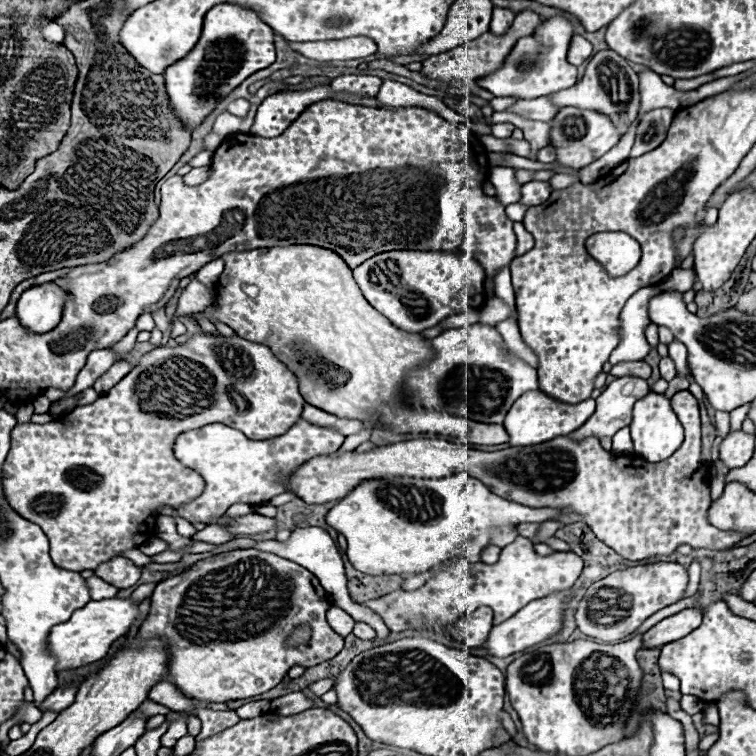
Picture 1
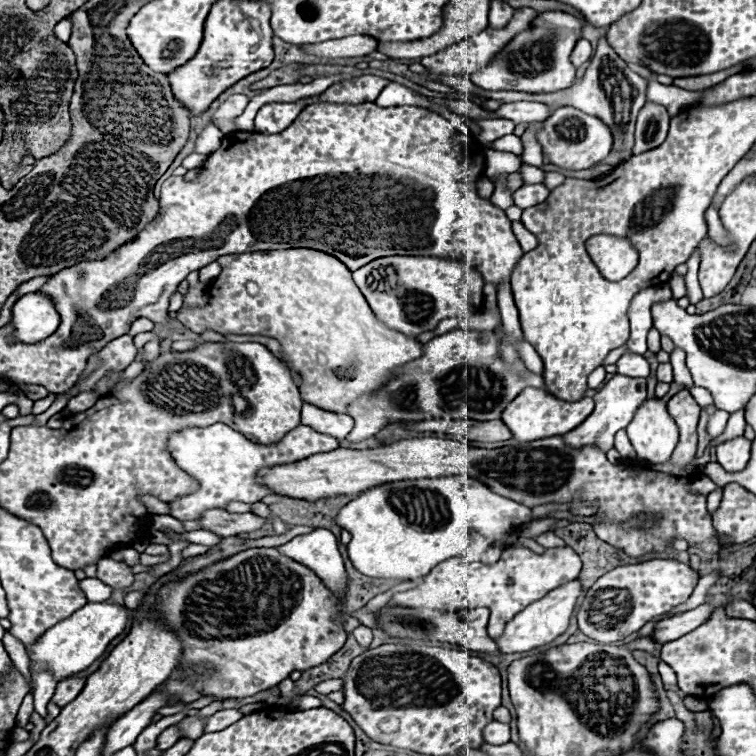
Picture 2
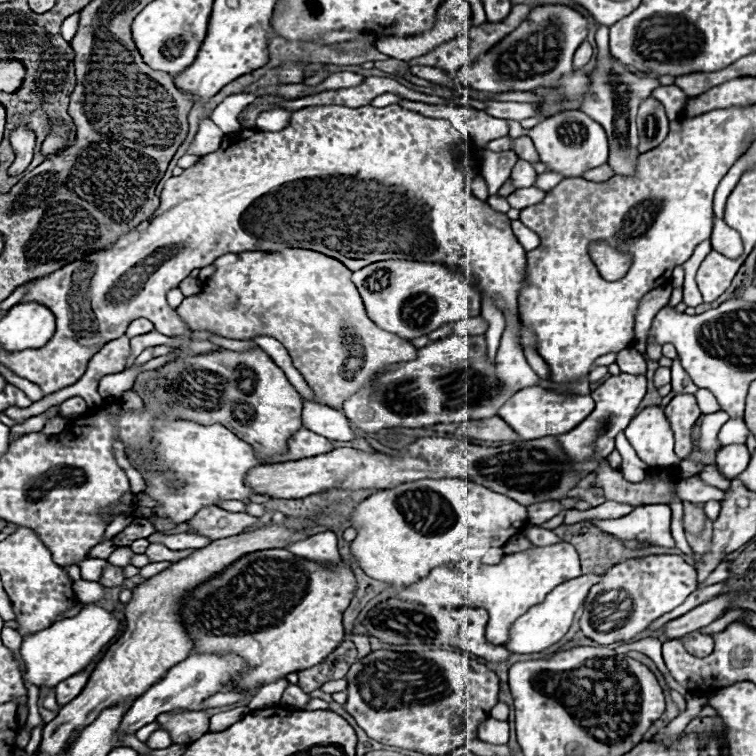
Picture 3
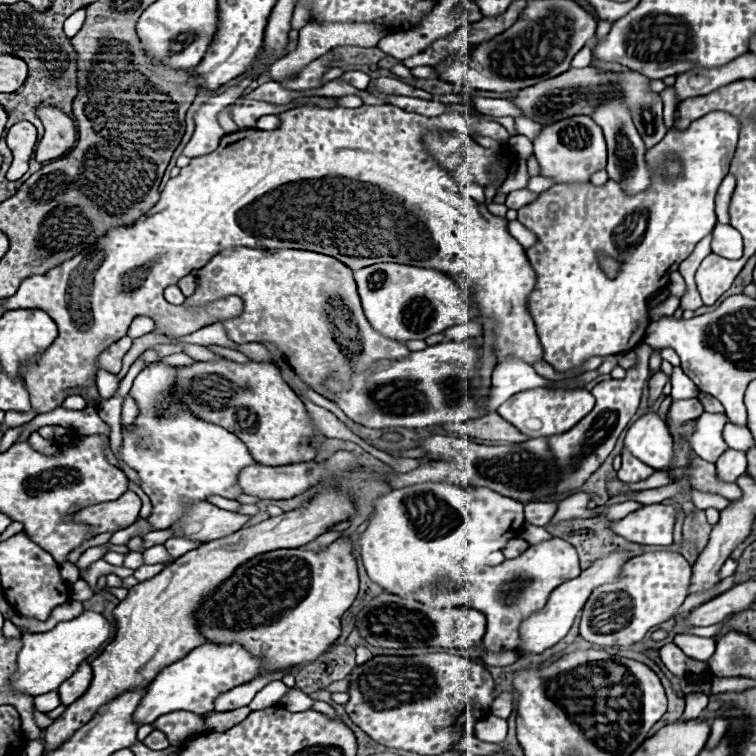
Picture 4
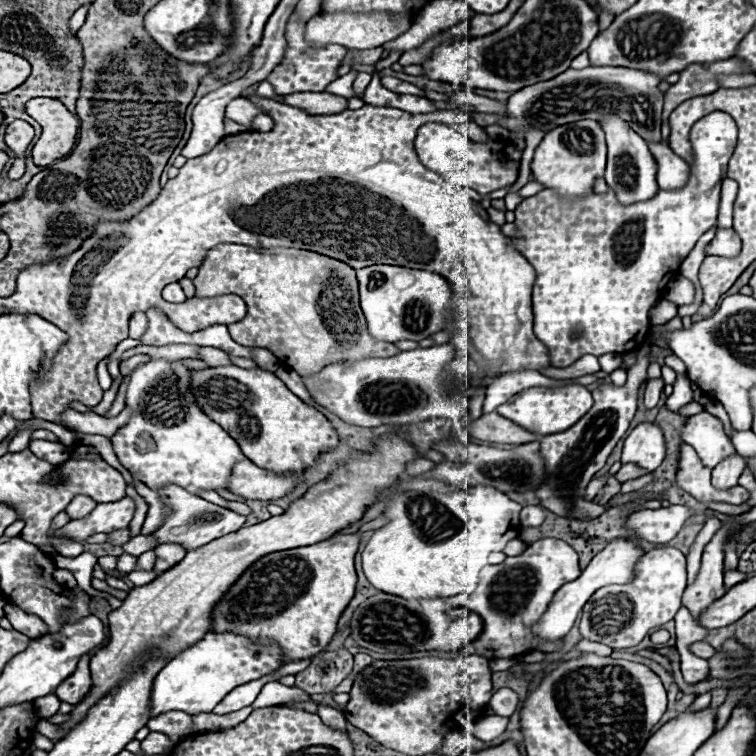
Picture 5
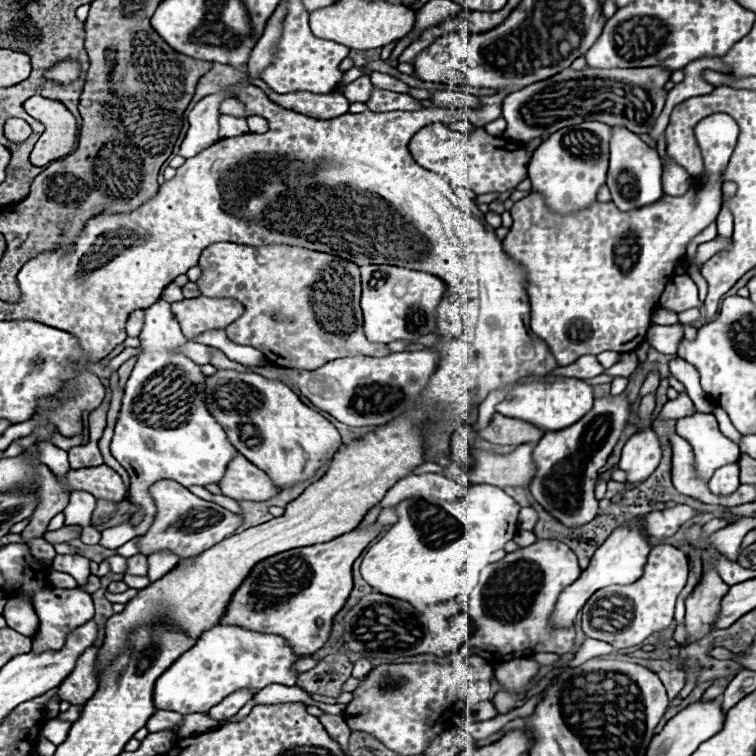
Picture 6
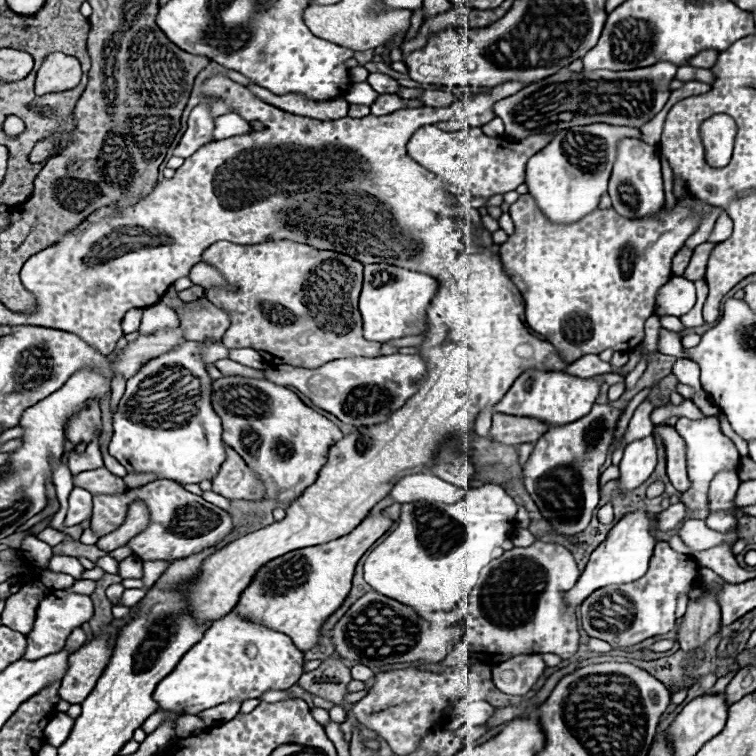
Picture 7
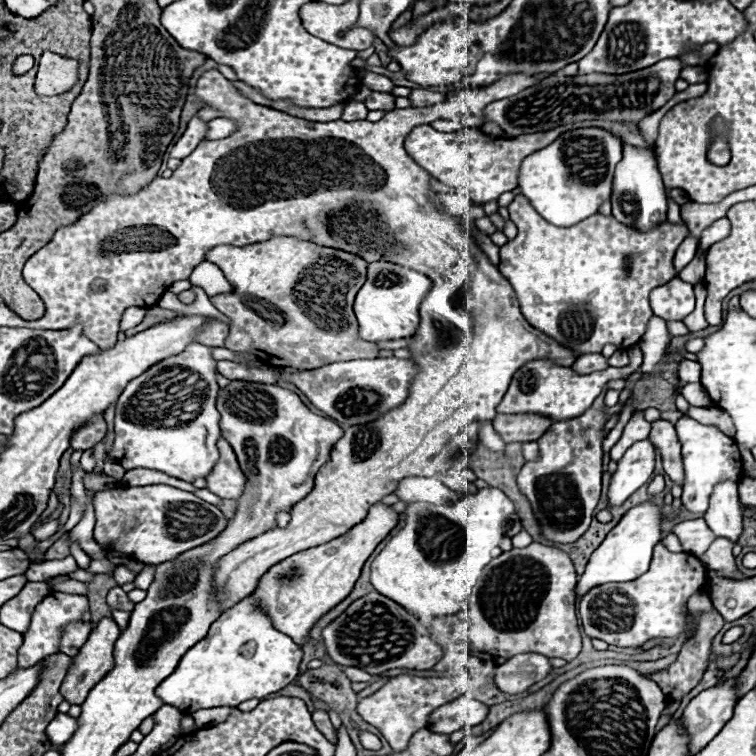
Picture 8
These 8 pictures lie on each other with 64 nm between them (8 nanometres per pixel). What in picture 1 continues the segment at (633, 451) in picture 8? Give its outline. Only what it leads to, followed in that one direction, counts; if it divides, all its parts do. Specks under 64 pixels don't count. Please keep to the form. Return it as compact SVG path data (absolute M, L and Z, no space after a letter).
M650 392L634 404L634 420L630 424L630 434L634 440L634 452L648 462L662 462L670 458L678 446L682 446L682 424L670 408L670 400L664 394Z

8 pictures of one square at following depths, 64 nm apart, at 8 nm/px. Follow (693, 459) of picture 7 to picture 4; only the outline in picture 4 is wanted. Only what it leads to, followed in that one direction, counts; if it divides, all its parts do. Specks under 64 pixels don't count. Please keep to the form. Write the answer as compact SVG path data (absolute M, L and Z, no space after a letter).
M708 414L696 418L694 432L688 436L688 444L692 450L706 462L716 462L718 456L728 450L726 442L722 440L722 428L728 422L726 414Z

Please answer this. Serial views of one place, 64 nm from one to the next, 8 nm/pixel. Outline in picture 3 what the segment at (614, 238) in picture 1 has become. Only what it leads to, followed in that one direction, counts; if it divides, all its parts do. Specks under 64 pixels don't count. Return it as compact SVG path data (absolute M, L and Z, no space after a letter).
M602 240L592 242L588 250L590 250L590 258L594 260L600 274L606 280L620 280L622 274L626 274L630 270L630 254L626 254Z

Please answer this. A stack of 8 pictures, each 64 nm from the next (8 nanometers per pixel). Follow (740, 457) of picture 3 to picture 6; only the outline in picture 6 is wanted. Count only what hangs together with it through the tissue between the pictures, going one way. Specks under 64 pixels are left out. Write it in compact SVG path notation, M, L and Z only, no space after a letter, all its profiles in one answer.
M738 462L726 464L726 466L718 468L718 470L714 472L714 476L710 478L710 482L708 482L710 490L712 490L714 494L720 494L720 496L732 494L732 492L740 486L740 482L738 482L738 472L740 472Z

